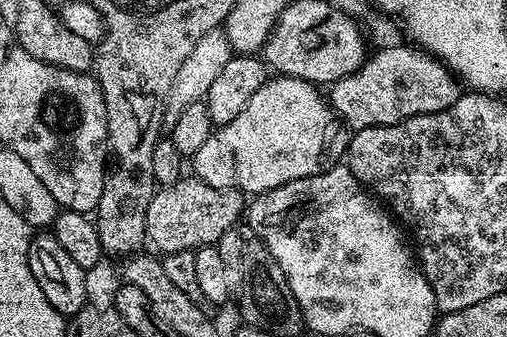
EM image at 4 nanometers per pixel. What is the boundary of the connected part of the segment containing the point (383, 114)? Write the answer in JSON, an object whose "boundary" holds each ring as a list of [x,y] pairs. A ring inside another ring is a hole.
{"boundary":[[[381,46],[377,55],[369,54],[354,73],[331,84],[332,110],[353,132],[367,127],[394,125],[415,115],[438,113],[462,94],[462,84],[445,63],[414,46]]]}

